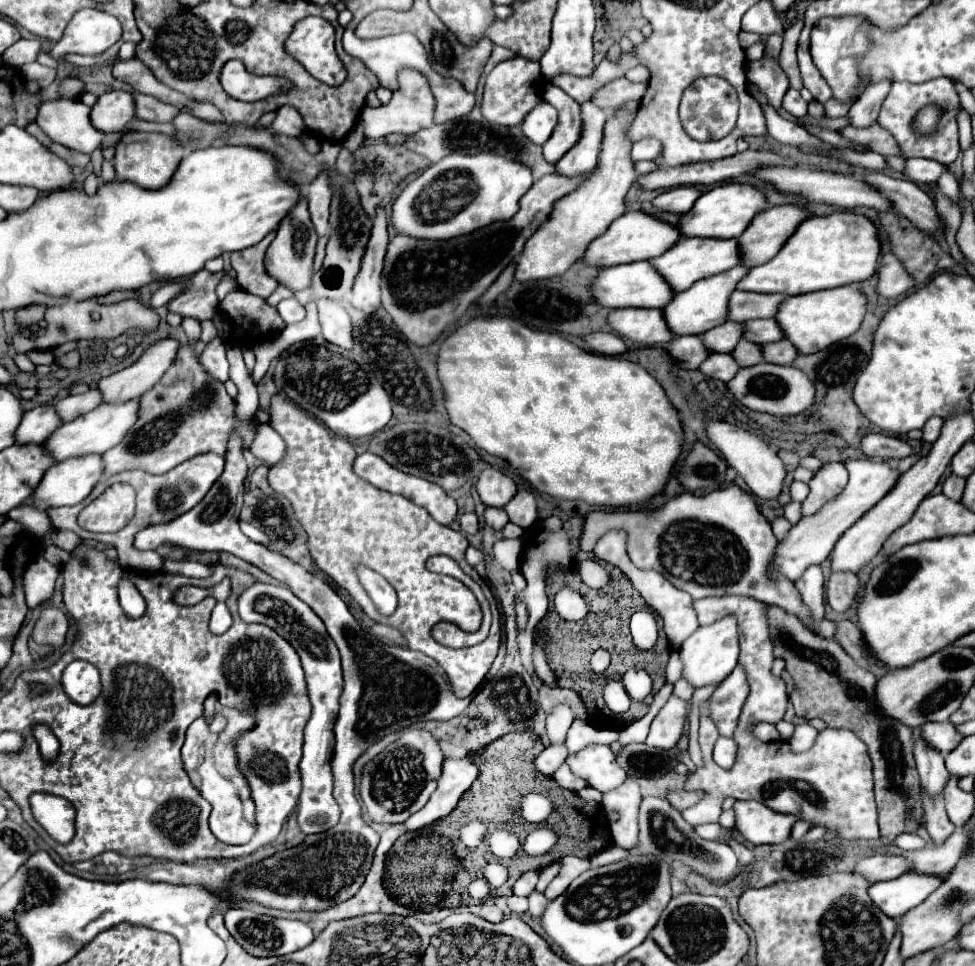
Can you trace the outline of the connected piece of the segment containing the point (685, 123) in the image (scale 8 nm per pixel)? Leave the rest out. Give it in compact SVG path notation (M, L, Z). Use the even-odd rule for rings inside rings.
M702 77L694 81L682 97L680 121L686 133L696 141L714 141L726 137L738 119L738 93L722 77Z

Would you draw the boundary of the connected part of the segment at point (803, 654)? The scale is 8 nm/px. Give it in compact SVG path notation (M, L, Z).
M768 607L768 619L770 619L770 635L774 639L774 657L780 657L786 661L786 671L794 679L794 689L790 691L790 703L794 705L794 711L802 719L814 719L820 717L826 721L832 729L848 729L854 731L868 747L868 755L874 765L874 793L878 803L878 823L880 823L880 835L884 841L894 843L898 833L914 833L922 821L922 799L920 799L920 779L916 771L916 763L912 757L912 729L904 723L898 723L896 719L886 719L886 715L878 715L878 701L874 699L874 687L876 677L862 669L850 655L846 659L846 651L838 641L828 641L826 637L820 637L816 633L810 633L794 615L788 615L780 607Z

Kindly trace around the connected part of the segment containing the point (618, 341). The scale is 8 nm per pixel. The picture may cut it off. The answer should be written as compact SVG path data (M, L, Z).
M590 333L584 337L586 343L590 343L590 347L598 353L604 353L604 355L622 355L628 347L624 343L624 339L616 333Z

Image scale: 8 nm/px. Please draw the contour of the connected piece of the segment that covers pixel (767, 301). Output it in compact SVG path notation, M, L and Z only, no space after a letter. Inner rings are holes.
M734 291L730 297L730 321L750 321L750 319L762 319L762 317L774 317L778 313L780 303L788 295L778 293L748 293L748 291Z

